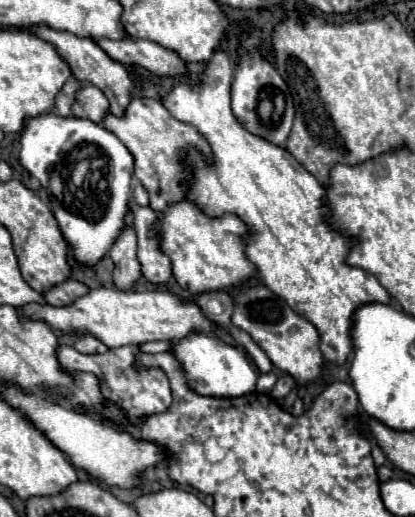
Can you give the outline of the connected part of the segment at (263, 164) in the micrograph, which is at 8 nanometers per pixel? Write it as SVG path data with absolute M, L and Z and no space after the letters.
M218 49L208 61L200 85L192 87L188 83L176 83L170 95L162 101L178 121L194 125L208 139L214 153L216 167L214 163L206 165L200 155L190 151L194 179L188 191L188 201L196 203L210 217L234 213L250 227L252 233L246 239L246 253L258 267L258 279L282 297L298 315L314 323L320 331L324 359L342 365L354 349L350 335L354 311L358 311L362 303L390 305L392 299L372 273L346 263L346 257L358 239L340 233L330 223L326 187L320 185L286 149L250 135L234 119L230 109L232 75L234 69L226 53Z

